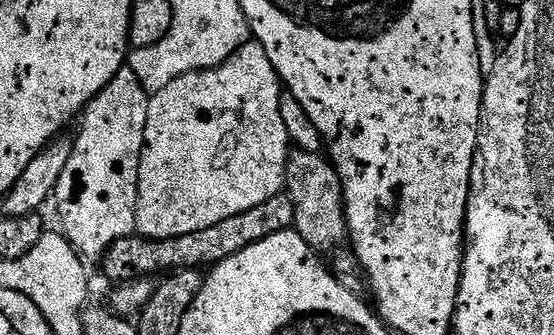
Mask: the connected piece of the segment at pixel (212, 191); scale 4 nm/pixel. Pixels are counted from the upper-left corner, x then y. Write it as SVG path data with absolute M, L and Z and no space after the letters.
M267 52L261 54L236 54L231 56L222 66L213 70L191 72L187 76L179 76L179 80L171 80L167 88L156 91L149 99L147 112L147 128L145 129L145 147L141 153L139 166L139 188L137 189L137 224L136 233L143 238L178 238L193 232L203 232L203 228L211 228L223 220L231 220L231 216L239 216L239 212L251 212L251 208L259 208L259 204L267 204L267 200L276 198L287 186L286 170L289 164L290 150L285 146L285 127L282 126L277 110L277 84L273 72L266 61Z

